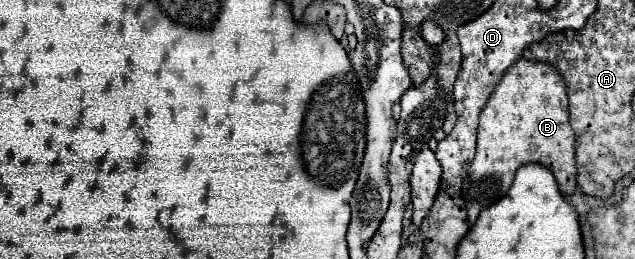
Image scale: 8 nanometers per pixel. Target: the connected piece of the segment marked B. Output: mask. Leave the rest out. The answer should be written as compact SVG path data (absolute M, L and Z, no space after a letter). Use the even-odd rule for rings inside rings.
M519 59L493 91L479 119L477 153L463 181L467 221L473 227L481 209L493 205L507 193L515 171L523 163L541 163L553 171L559 191L571 197L575 191L575 135L569 125L567 87L561 75L539 61Z

